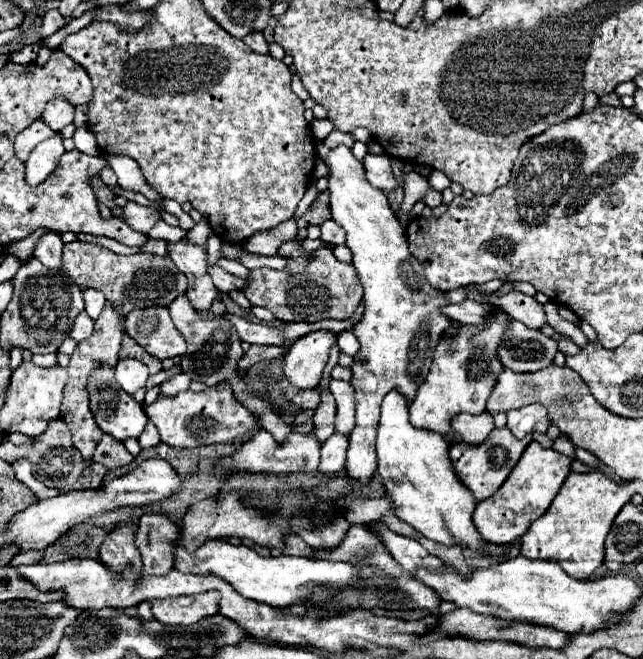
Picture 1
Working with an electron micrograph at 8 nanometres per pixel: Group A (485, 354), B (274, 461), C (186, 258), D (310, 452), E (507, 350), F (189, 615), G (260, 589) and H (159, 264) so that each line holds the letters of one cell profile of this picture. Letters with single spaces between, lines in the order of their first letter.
A
B D
C
E
F
G
H

